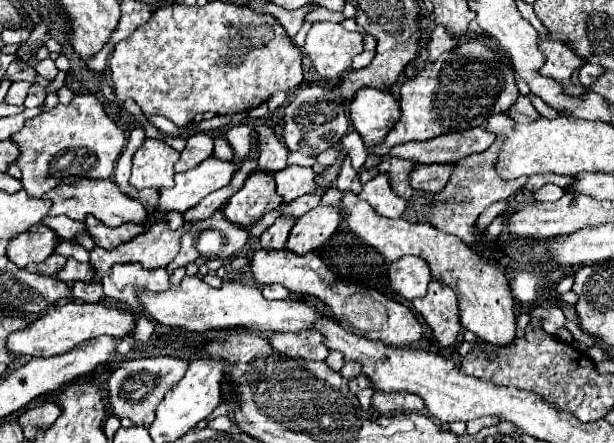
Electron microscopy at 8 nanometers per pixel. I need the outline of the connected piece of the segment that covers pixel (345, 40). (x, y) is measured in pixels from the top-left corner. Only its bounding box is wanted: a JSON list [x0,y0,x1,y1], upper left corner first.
[303,22,363,80]

